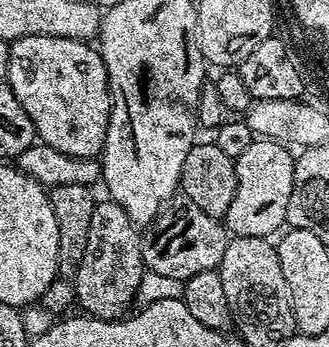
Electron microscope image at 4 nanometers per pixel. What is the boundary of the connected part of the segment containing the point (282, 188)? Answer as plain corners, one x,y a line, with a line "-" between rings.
257,137
246,148
246,152
235,159
234,200
230,200
230,208
222,219
229,235
238,238
242,236
268,238
272,233
275,235
287,223
286,208
290,208
290,188
294,188
296,167
296,158
291,152
293,153
285,143

